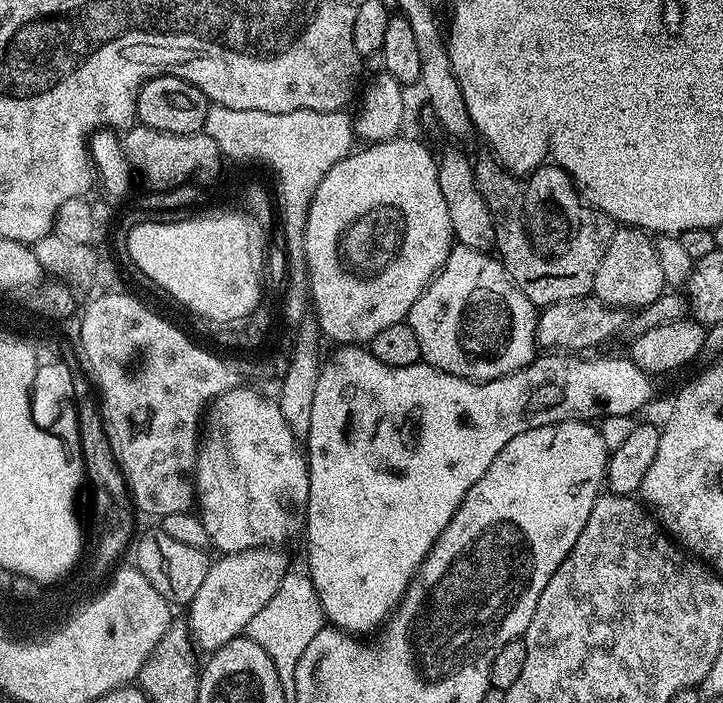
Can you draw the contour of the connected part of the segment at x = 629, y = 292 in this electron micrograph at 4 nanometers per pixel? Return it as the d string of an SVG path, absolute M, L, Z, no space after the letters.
M617 227L602 254L602 262L598 262L592 287L596 299L615 308L639 310L658 299L665 290L655 239L642 228Z

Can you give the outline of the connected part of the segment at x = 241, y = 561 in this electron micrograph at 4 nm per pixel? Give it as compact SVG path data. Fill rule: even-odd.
M265 546L245 552L230 552L209 563L206 579L186 608L188 631L193 645L201 653L217 652L226 646L226 642L241 635L247 629L250 618L254 618L254 614L258 614L258 610L274 598L282 578L289 571L288 560L278 549L276 546Z

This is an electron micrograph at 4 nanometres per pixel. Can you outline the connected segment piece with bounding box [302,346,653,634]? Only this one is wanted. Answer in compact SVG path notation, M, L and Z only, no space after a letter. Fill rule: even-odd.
M340 346L335 349L332 361L325 363L320 369L318 386L314 390L314 406L310 406L310 430L306 437L306 459L308 461L308 507L306 519L302 524L302 536L308 539L308 568L306 575L311 578L314 590L320 599L324 611L324 619L331 627L349 634L360 632L375 633L384 621L392 615L400 605L400 599L406 594L410 582L422 566L426 554L434 546L434 542L446 530L450 518L458 510L458 506L466 498L470 486L490 470L490 462L502 454L502 446L510 442L510 438L518 438L526 430L534 430L538 426L557 424L567 420L586 420L599 422L605 416L632 416L639 408L644 408L652 400L652 380L649 373L643 372L631 358L620 356L596 356L600 354L540 354L527 366L499 376L493 380L467 380L449 372L438 370L432 364L418 363L414 366L386 366L386 362L378 362L374 354L364 346Z

